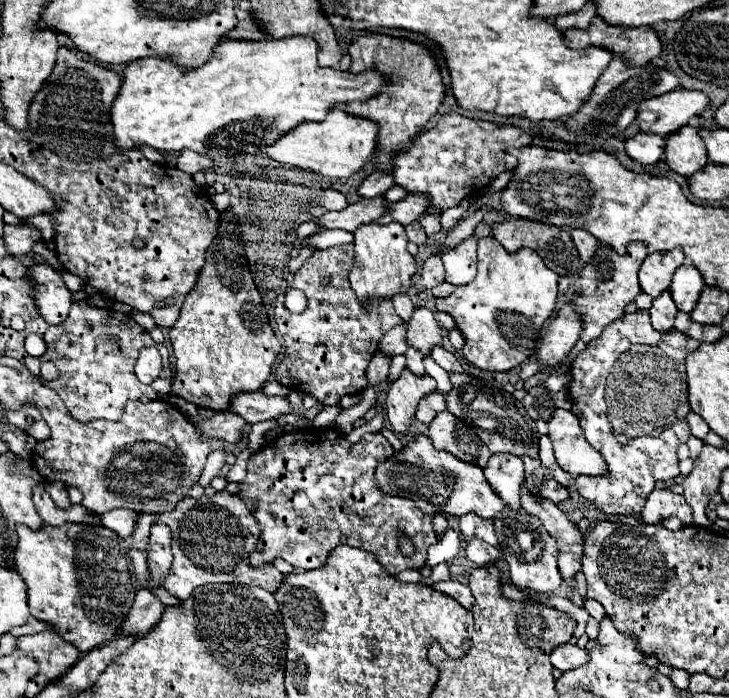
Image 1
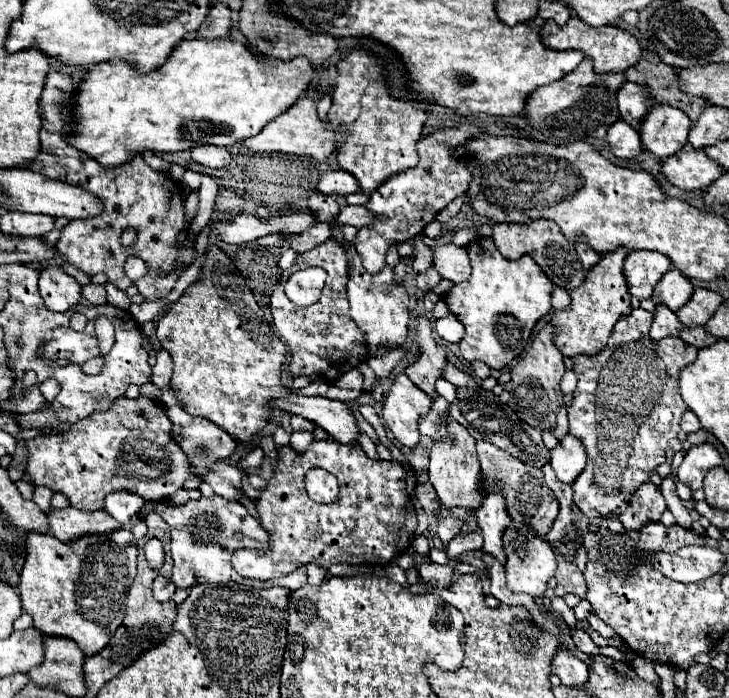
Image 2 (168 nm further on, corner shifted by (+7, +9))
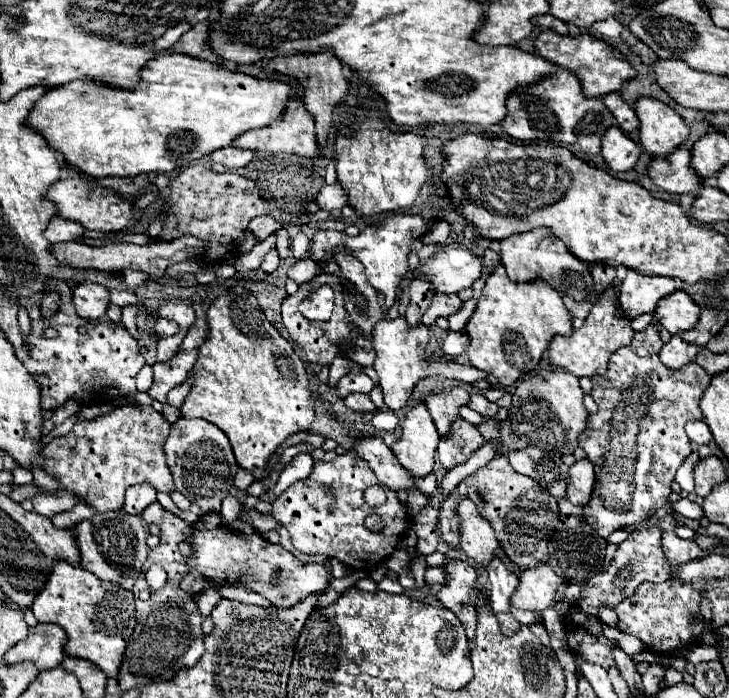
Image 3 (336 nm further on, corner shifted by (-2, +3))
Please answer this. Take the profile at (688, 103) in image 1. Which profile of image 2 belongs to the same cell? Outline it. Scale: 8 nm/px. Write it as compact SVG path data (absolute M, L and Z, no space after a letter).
M624 83L616 93L616 101L618 101L620 117L628 125L638 129L646 115L646 101L648 101L646 87L638 83Z

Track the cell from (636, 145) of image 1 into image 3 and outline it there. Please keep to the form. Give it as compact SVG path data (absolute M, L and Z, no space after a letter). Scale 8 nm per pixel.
M609 127L603 137L601 155L613 171L629 171L635 167L641 155L641 145L629 139L619 127Z

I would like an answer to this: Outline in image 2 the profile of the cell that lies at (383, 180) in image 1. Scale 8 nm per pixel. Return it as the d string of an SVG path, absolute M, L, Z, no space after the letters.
M336 169L336 171L326 171L320 177L316 191L322 195L350 195L350 193L358 191L358 183L346 171Z

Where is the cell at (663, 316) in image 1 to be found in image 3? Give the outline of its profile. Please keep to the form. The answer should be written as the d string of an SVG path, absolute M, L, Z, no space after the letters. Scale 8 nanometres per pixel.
M677 333L677 335L671 337L669 343L665 343L665 345L661 347L659 357L661 357L663 365L677 369L677 367L683 367L685 363L691 363L691 361L695 359L697 351L699 351L697 345L685 343L685 341L681 339L681 335Z

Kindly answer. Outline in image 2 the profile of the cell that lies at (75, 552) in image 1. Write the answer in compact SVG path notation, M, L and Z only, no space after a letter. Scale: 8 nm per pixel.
M120 529L110 537L86 535L66 545L50 535L28 535L28 557L20 575L18 595L24 611L34 619L42 635L68 637L92 657L108 645L112 633L122 625L126 595L136 575L136 539Z

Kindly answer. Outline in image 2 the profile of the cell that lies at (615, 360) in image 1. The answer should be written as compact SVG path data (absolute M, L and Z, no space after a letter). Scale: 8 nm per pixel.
M632 309L630 317L620 319L614 325L614 331L604 347L594 357L578 355L574 357L574 373L578 375L578 387L574 391L572 405L566 407L570 421L570 435L576 435L588 455L588 463L580 477L572 483L574 489L574 505L588 517L606 517L614 513L618 507L630 501L632 493L650 481L650 473L656 471L658 465L666 463L666 451L680 451L680 417L688 409L682 401L678 389L680 371L690 365L698 351L684 343L680 337L666 337L662 341L652 341L648 337L652 325L652 313L644 309Z

